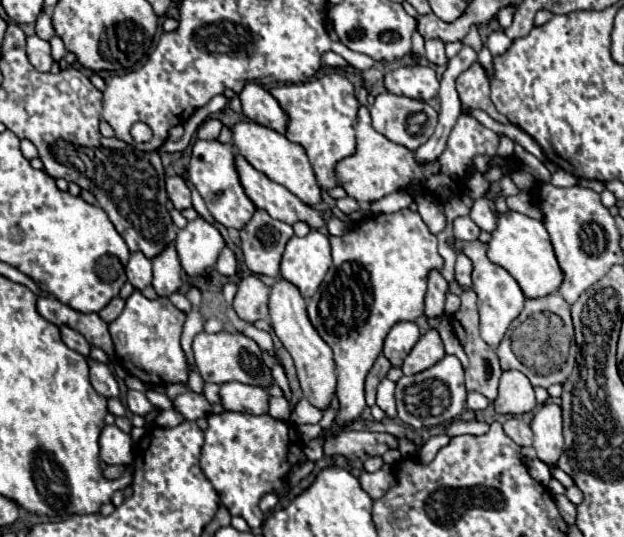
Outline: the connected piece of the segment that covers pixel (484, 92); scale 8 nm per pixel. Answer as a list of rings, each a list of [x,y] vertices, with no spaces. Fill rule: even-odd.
[[[474,62],[466,72],[460,74],[460,80],[456,82],[456,88],[458,88],[460,100],[462,100],[464,106],[480,108],[480,110],[488,112],[494,120],[498,120],[502,124],[508,124],[508,118],[504,114],[500,114],[490,100],[488,76],[478,62]]]

